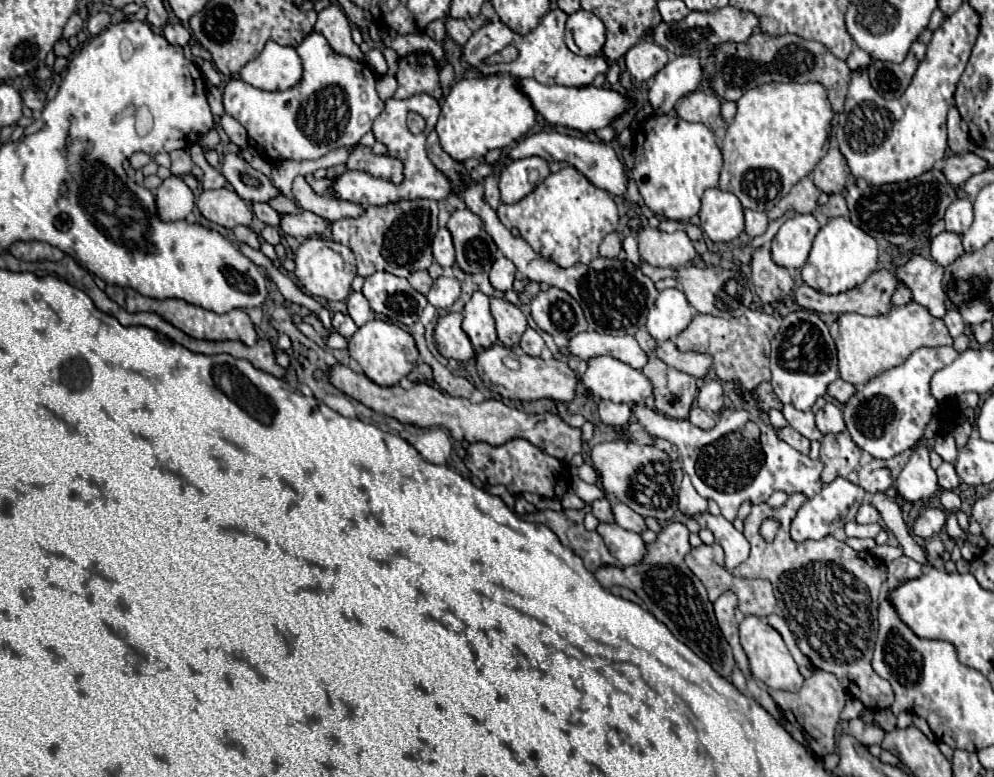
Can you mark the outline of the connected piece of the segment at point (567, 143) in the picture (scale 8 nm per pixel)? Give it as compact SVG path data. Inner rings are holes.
M541 131L541 133L535 133L535 135L529 135L529 137L521 139L519 145L509 153L509 161L511 159L521 159L521 157L531 157L531 155L543 157L545 161L565 161L565 163L573 165L577 171L581 171L595 187L625 199L627 175L625 175L623 163L619 161L617 153L607 143L589 141L587 137L583 137L583 139L581 137L569 137L569 135L563 135L563 133L557 133L557 131L551 131L551 133Z

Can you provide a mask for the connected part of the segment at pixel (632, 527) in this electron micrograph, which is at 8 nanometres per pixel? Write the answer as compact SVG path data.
M621 503L621 505L613 505L611 511L613 511L613 517L615 517L615 523L621 525L623 529L627 529L627 531L635 531L635 533L641 533L641 531L647 529L643 517L637 515L633 509L625 507L623 503Z

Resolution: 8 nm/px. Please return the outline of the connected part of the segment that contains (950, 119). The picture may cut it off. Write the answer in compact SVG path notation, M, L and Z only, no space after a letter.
M957 107L949 109L947 115L947 133L949 133L949 147L953 153L965 153L965 151L975 151L977 145L975 141L969 137L969 133L963 133L961 127L961 115L957 111Z

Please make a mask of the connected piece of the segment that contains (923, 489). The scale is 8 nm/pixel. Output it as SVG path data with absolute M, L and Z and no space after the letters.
M917 445L907 465L899 473L895 485L899 495L911 503L925 501L937 491L937 473L929 463L929 449L925 445Z

